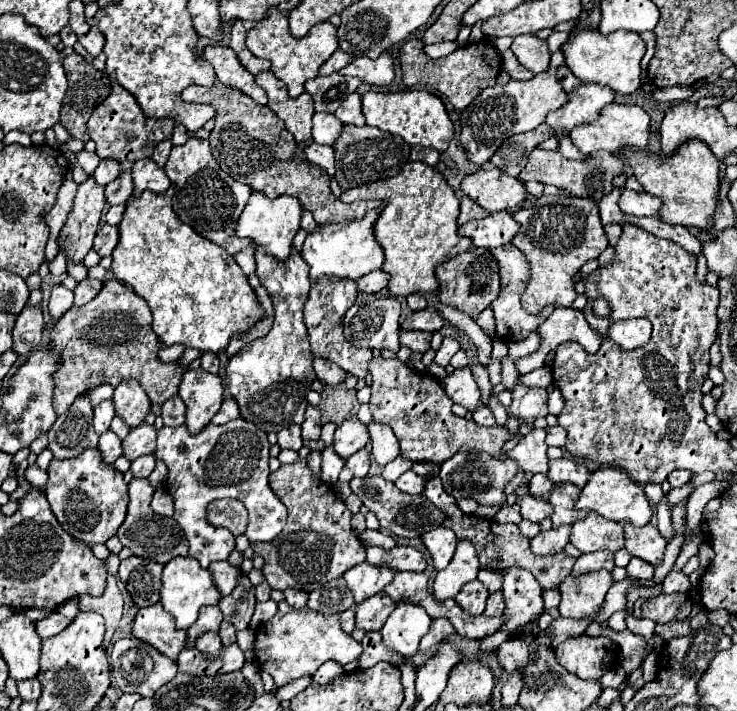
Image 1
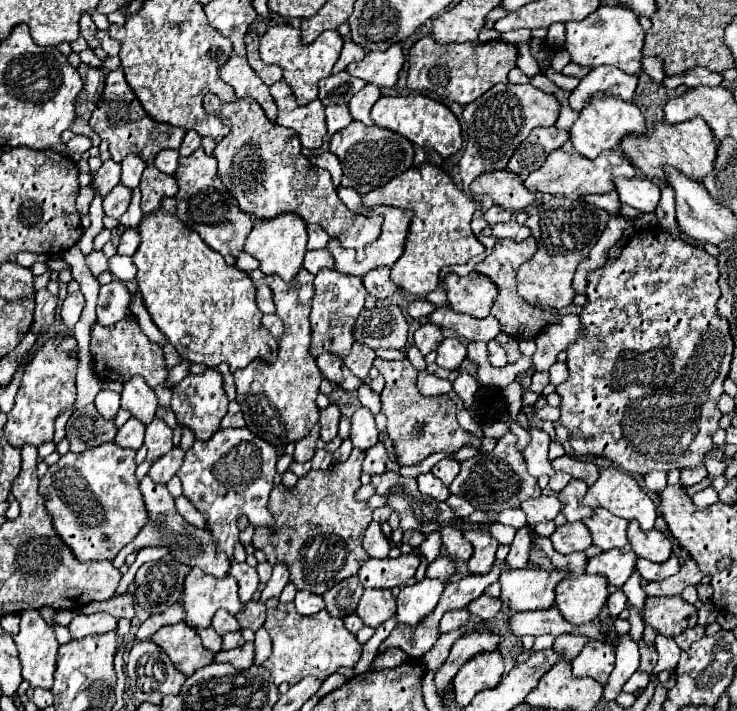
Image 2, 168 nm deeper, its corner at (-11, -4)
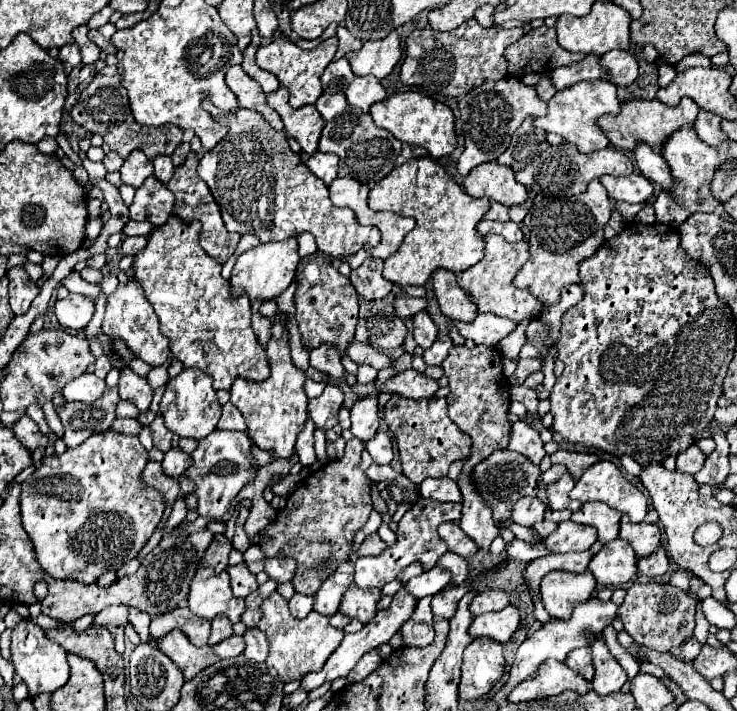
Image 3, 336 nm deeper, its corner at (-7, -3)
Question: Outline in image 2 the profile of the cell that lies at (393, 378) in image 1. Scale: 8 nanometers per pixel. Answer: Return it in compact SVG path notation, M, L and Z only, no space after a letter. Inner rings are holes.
M377 358L373 366L379 370L379 374L385 378L385 390L381 392L381 412L387 416L387 434L395 446L397 462L401 466L413 466L425 460L427 456L435 452L457 452L459 448L477 446L477 438L463 430L455 416L455 402L449 396L423 396L417 390L417 370L411 366L411 362L405 360L383 360ZM421 426L421 432L415 432L415 428Z

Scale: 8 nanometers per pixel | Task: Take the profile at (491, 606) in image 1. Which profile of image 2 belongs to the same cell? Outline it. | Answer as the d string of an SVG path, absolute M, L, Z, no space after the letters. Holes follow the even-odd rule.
M537 566L535 570L505 570L499 578L501 584L501 600L509 604L511 610L547 610L555 600L555 584L567 578L567 574L559 574L559 570L545 570Z

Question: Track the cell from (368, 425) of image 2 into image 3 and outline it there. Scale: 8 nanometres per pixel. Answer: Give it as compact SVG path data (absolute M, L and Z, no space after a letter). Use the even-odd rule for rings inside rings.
M357 399L357 403L351 407L351 433L353 437L361 441L369 441L375 437L379 427L379 411L377 411L377 399Z

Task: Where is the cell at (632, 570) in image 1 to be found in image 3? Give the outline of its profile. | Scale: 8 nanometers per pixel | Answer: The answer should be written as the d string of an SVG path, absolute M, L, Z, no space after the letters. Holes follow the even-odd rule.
M659 547L655 553L651 553L649 557L643 557L637 561L637 569L639 569L639 575L643 577L661 577L665 575L665 571L669 569L669 559L667 559L667 553L663 547Z

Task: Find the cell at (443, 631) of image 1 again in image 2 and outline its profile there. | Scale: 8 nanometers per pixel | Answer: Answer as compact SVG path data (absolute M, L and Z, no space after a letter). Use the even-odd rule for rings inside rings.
M461 608L461 610L449 610L443 618L441 618L441 626L439 630L441 632L451 632L455 628L461 628L467 620L469 620L469 610L467 608Z

